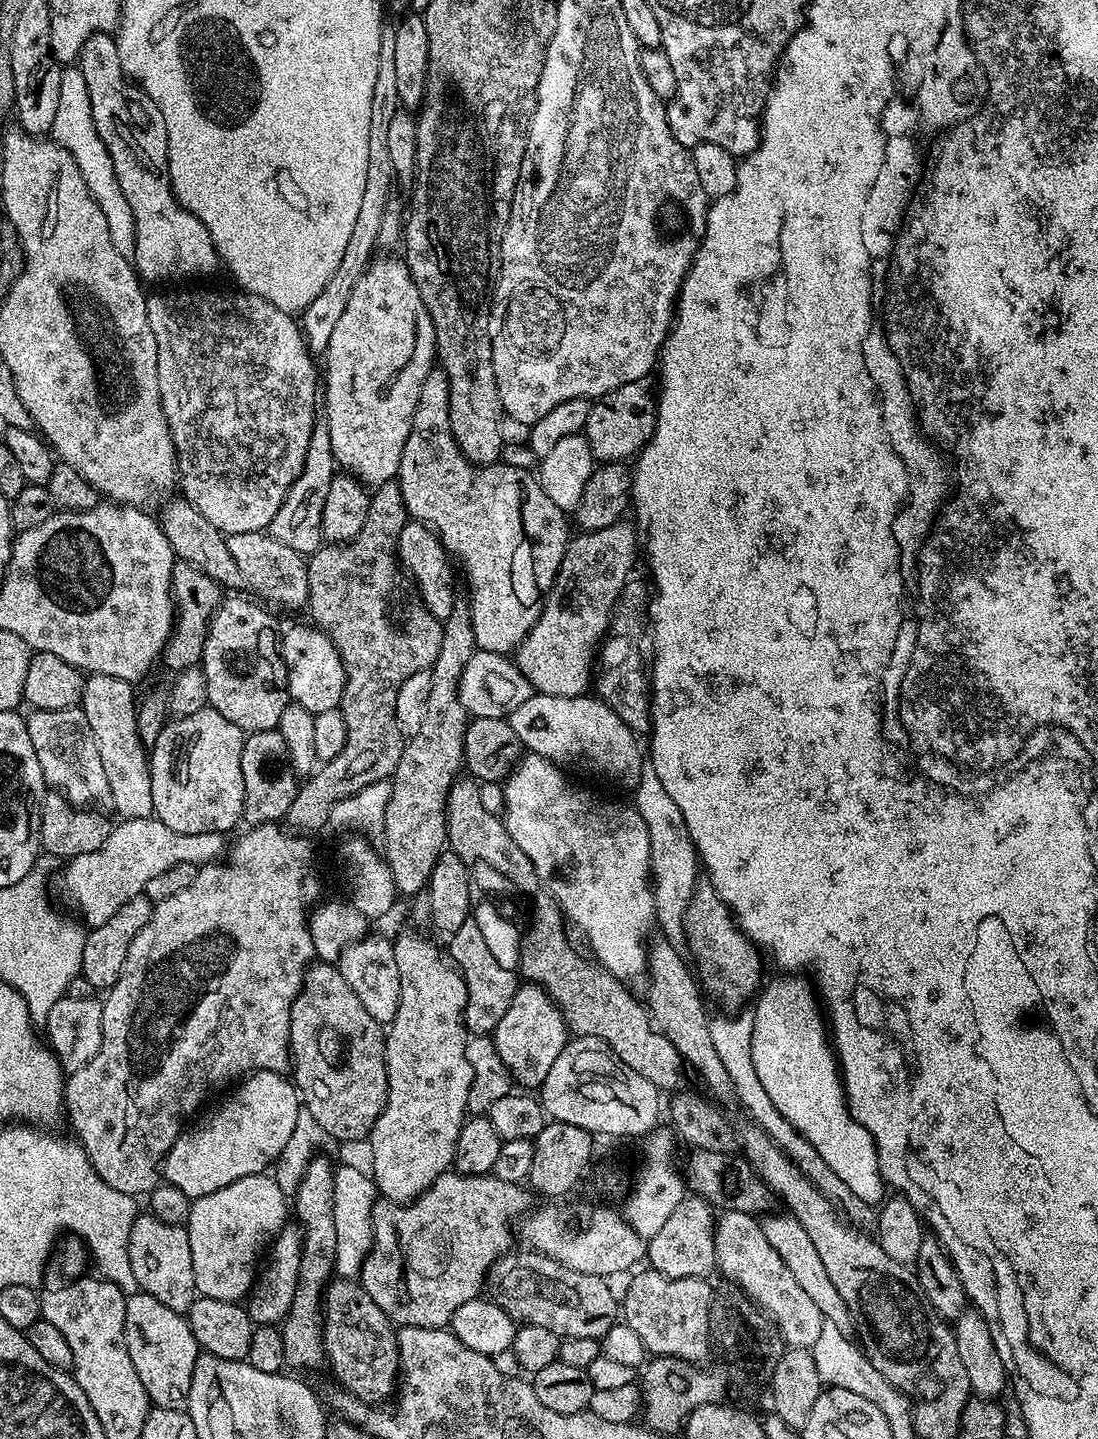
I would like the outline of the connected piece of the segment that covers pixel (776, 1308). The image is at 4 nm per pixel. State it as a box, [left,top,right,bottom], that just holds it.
[714,1212,825,1350]

